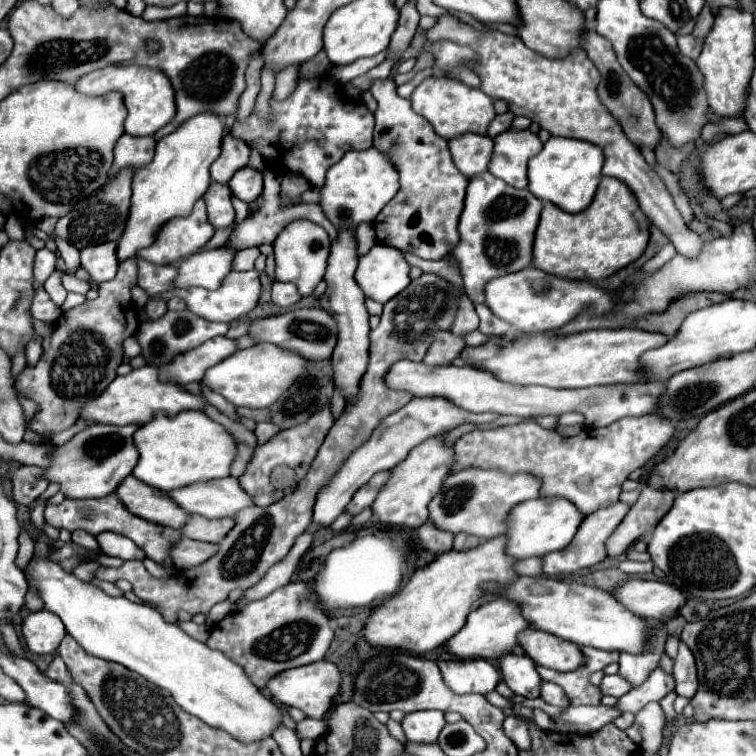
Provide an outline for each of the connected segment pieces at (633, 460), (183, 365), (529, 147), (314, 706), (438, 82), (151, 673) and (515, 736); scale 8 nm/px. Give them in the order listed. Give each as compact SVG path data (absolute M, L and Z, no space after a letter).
M648 414L640 418L622 418L608 428L584 428L578 436L562 438L556 430L542 428L532 420L512 426L476 428L464 434L454 450L454 472L470 466L502 468L506 472L530 472L542 478L540 496L562 496L578 506L582 514L592 514L598 508L610 506L620 498L622 482L630 472L646 466L672 438L674 426L670 420Z
M226 336L212 338L206 344L178 356L178 360L174 360L174 364L170 364L166 368L160 368L162 370L162 380L174 380L178 384L200 382L208 368L222 362L224 358L234 354L236 350L238 350L236 340L226 338Z
M506 130L494 138L488 170L514 188L528 186L528 160L542 150L542 142L530 130Z
M320 660L320 662L300 666L300 668L280 672L272 680L268 680L266 688L274 694L274 698L280 704L294 706L294 708L302 710L308 718L326 718L326 714L328 714L328 710L332 706L332 698L340 690L340 670L332 662Z
M426 78L412 92L410 100L412 100L412 110L424 116L434 126L436 134L440 134L446 140L460 136L462 132L486 134L488 124L496 116L490 96L486 96L480 88L470 88L456 78Z
M32 556L24 572L42 598L44 610L60 616L66 632L70 632L86 652L118 662L152 684L168 690L176 704L180 704L188 714L198 716L214 728L230 732L242 742L272 736L274 728L282 722L282 710L250 684L250 678L242 668L238 668L238 664L228 660L222 652L190 638L176 624L166 622L158 610L130 602L124 596L112 598L98 586L82 582L74 574L66 572L50 556Z
M508 716L508 718L504 720L502 730L504 730L504 734L516 744L516 748L528 748L528 746L530 746L528 728L526 728L526 724L522 724L516 716Z

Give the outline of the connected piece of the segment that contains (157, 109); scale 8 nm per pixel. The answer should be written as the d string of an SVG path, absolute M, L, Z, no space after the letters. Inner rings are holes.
M106 66L102 70L94 70L74 84L74 88L86 96L104 96L108 92L120 92L124 96L124 104L128 108L128 116L124 122L124 130L130 136L154 136L156 130L166 126L174 114L176 114L176 104L174 104L174 88L166 80L158 68L142 68L142 66Z

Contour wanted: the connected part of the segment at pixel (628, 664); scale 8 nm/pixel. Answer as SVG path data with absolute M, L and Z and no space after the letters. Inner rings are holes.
M646 652L642 656L630 656L620 654L620 676L632 684L632 688L638 688L642 680L650 676L650 672L658 666L662 652Z

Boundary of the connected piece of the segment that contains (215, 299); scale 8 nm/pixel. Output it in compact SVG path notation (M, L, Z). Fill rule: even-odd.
M256 270L248 272L230 272L218 290L204 290L204 288L188 288L188 290L173 290L154 296L167 302L172 297L182 298L188 306L188 310L208 322L220 320L220 322L232 322L238 320L240 316L248 314L252 308L256 308L258 298L260 298L260 274Z

